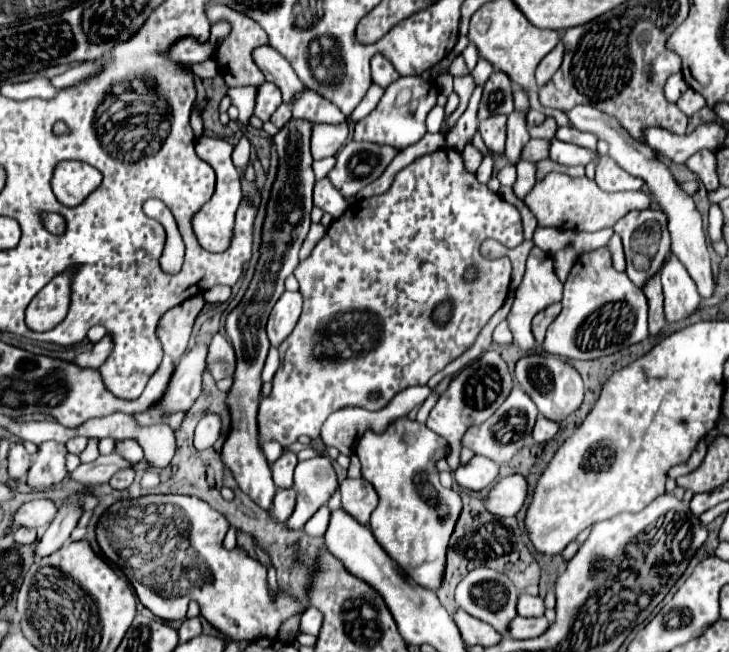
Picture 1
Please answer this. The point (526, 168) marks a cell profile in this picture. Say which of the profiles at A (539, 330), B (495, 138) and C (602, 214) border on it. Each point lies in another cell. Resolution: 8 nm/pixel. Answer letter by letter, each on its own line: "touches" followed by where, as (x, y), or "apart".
A: apart
B: apart
C: touches (529, 190)

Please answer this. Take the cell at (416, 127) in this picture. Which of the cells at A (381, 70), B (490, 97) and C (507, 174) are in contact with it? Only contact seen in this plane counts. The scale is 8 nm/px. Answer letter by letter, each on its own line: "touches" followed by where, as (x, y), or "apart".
A: touches (392, 81)
B: apart
C: apart

